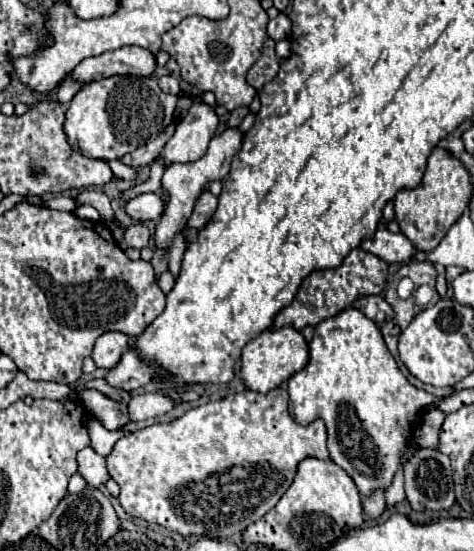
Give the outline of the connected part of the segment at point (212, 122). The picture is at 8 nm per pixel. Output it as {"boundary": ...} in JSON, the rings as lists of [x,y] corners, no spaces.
{"boundary":[[[194,103],[158,155],[158,163],[164,165],[164,169],[172,163],[194,163],[204,155],[216,127],[218,117],[214,109],[210,105]]]}

